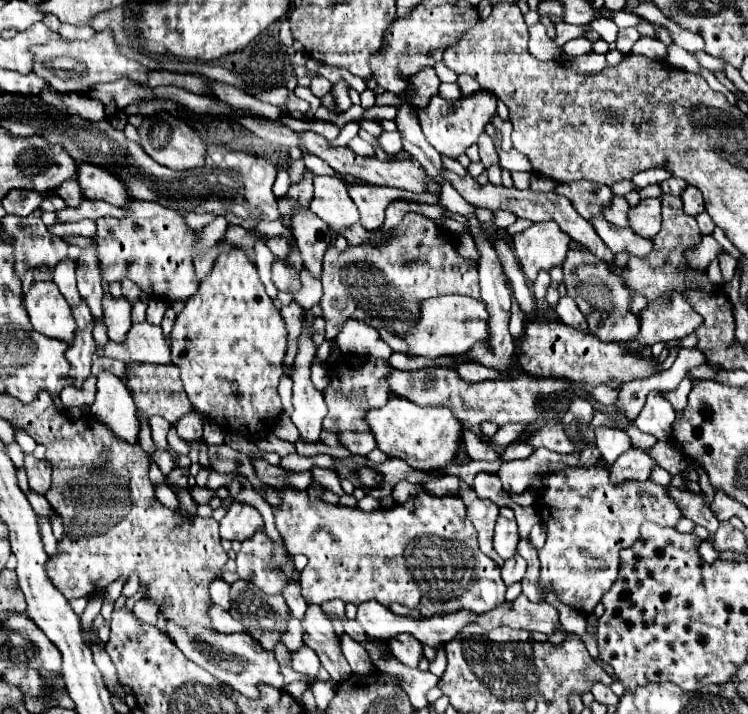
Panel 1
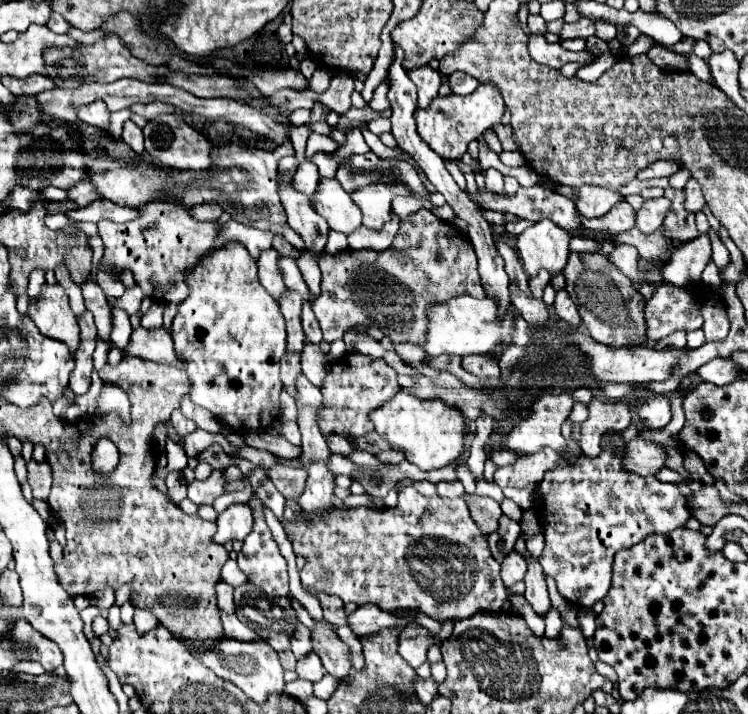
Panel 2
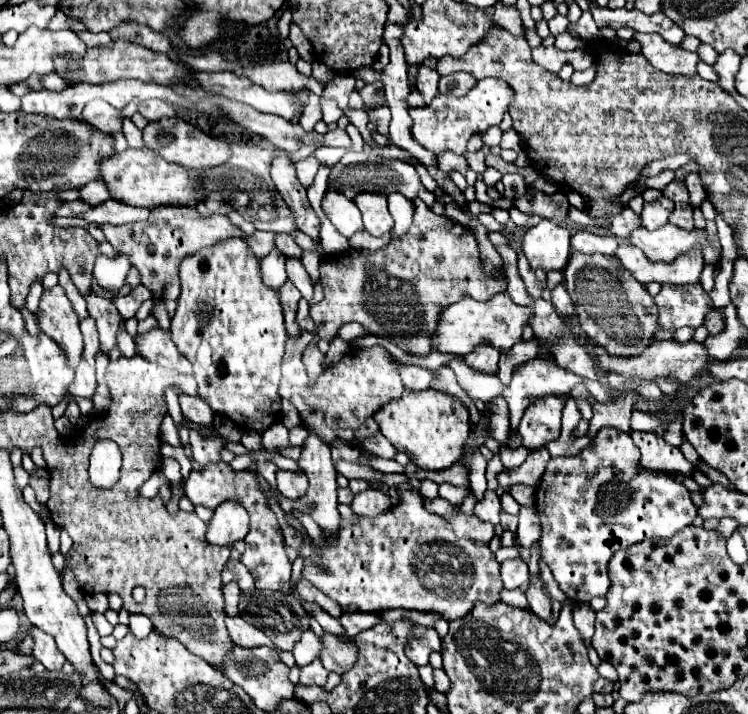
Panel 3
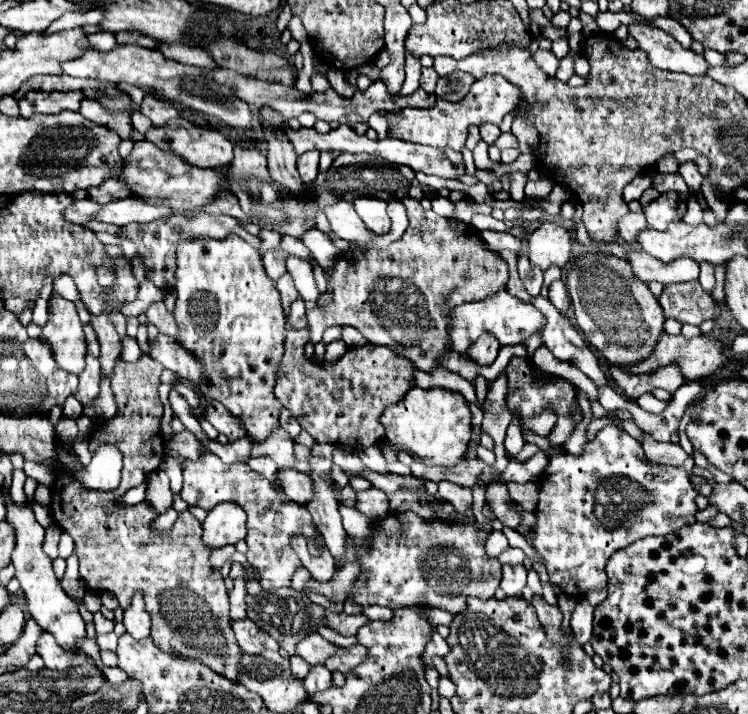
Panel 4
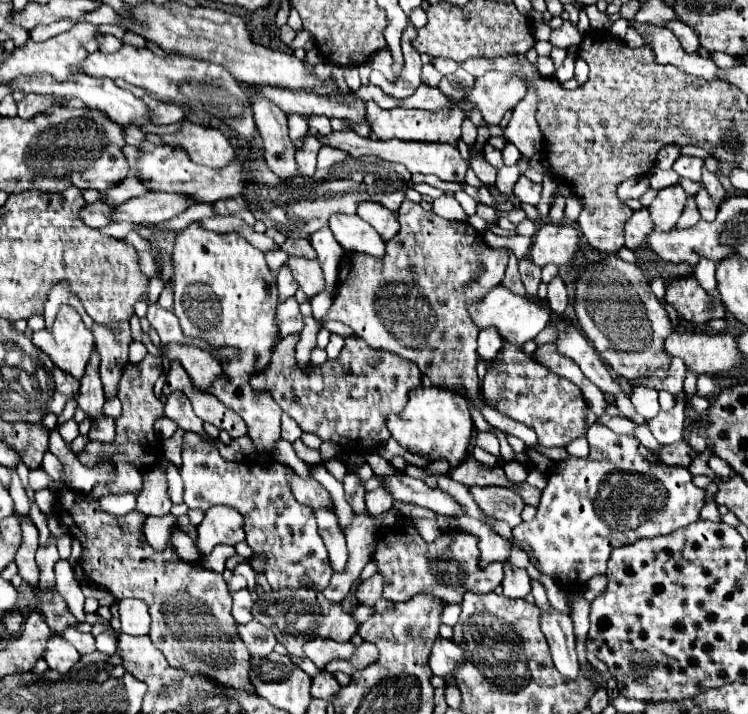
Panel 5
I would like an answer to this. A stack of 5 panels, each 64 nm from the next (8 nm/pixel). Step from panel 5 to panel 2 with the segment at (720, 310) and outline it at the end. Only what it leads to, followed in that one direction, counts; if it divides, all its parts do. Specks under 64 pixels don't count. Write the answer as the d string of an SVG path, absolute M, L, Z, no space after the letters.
M662 284L648 300L648 338L660 340L676 330L702 328L700 298L692 288Z

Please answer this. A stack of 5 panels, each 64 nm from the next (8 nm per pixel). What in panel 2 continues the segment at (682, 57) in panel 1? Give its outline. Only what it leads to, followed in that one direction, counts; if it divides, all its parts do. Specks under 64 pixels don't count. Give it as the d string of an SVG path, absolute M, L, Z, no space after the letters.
M688 54L688 58L692 60L692 68L690 68L690 72L692 74L696 74L700 80L704 80L704 82L712 82L712 74L710 74L710 66L702 60L702 58L698 58L696 54Z

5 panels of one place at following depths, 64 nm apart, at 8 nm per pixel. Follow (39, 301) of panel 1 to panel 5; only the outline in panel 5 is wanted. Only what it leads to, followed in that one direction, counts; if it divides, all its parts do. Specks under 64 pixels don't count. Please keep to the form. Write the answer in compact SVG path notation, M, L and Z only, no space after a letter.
M62 306L58 316L56 316L56 322L52 326L52 330L44 328L40 332L34 332L32 334L32 342L34 346L38 346L42 352L46 352L50 356L50 360L60 368L64 370L66 374L74 376L76 380L82 380L84 378L84 370L86 370L86 364L94 352L94 336L92 332L84 326L80 314L72 308L72 306Z

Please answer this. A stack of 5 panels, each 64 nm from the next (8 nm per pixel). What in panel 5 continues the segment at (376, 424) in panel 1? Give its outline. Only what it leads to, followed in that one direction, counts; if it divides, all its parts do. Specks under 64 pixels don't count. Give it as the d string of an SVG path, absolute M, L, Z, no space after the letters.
M436 386L414 388L408 396L404 412L388 416L388 430L402 448L408 448L410 452L422 456L446 458L452 466L458 466L466 458L468 444L472 438L472 428L474 422L466 398L458 392Z

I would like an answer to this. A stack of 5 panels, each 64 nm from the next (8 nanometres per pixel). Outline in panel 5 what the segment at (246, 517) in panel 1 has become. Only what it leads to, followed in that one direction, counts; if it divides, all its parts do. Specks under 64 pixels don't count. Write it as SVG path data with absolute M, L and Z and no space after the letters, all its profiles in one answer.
M212 506L206 510L204 520L196 526L196 548L202 556L208 556L216 544L236 546L244 540L244 520L242 516L224 506Z

